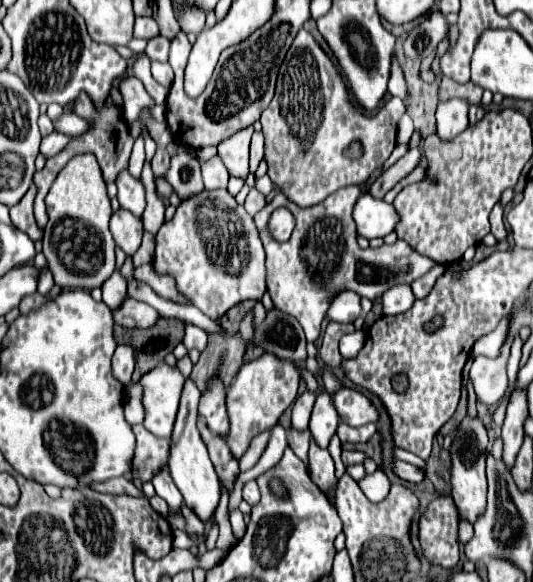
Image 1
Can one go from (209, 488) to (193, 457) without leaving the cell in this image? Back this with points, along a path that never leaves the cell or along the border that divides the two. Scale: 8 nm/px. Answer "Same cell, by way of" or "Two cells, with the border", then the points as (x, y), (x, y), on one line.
Same cell, by way of (198, 472)

